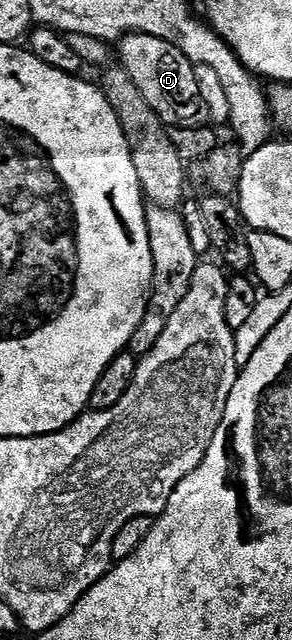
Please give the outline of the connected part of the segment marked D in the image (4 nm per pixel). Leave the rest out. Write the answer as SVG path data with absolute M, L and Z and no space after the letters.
M129 32L117 41L116 56L117 59L119 56L121 66L132 76L148 106L167 125L182 124L185 128L197 128L207 123L206 107L200 98L200 86L196 86L195 65L175 44L164 42L152 34Z

